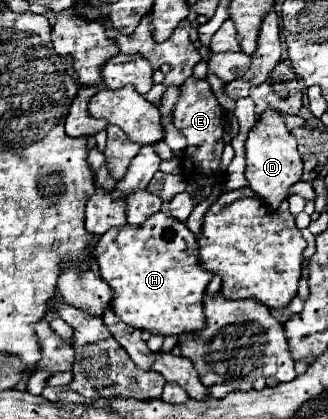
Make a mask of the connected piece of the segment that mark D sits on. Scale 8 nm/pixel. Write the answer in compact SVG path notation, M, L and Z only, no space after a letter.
M263 112L263 116L249 130L245 152L247 152L245 178L249 182L249 188L257 196L261 196L271 210L277 210L279 204L287 198L289 186L299 182L303 172L303 162L301 154L297 152L297 142L291 136L291 132L285 128L283 116L279 112Z

